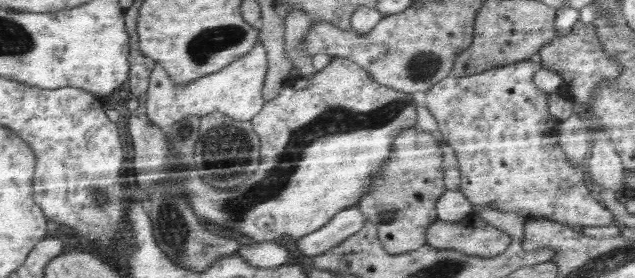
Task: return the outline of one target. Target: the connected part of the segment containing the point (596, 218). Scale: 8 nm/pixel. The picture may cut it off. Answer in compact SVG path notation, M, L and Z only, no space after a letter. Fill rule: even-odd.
M534 58L510 64L504 67L490 69L487 72L478 73L474 76L467 76L462 78L446 77L444 80L436 83L428 92L426 92L425 107L430 110L430 114L438 123L438 128L441 131L444 139L448 142L448 146L454 149L456 158L458 160L458 167L460 169L460 188L459 190L464 194L464 197L476 207L488 205L503 211L522 211L528 213L528 217L540 217L540 219L547 219L547 221L555 221L555 223L562 223L563 225L572 226L606 226L615 224L614 215L610 213L606 207L602 207L596 199L592 199L588 195L588 189L582 183L582 171L580 167L570 167L570 163L566 161L560 145L556 143L556 127L558 127L558 119L550 115L548 107L546 106L546 93L538 89L534 82L535 73L541 67L540 62Z

